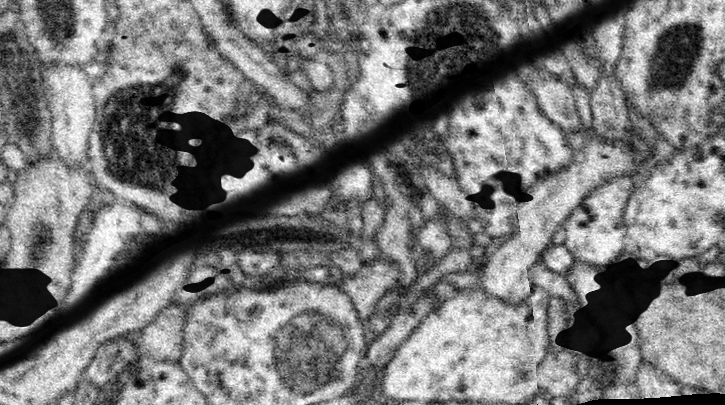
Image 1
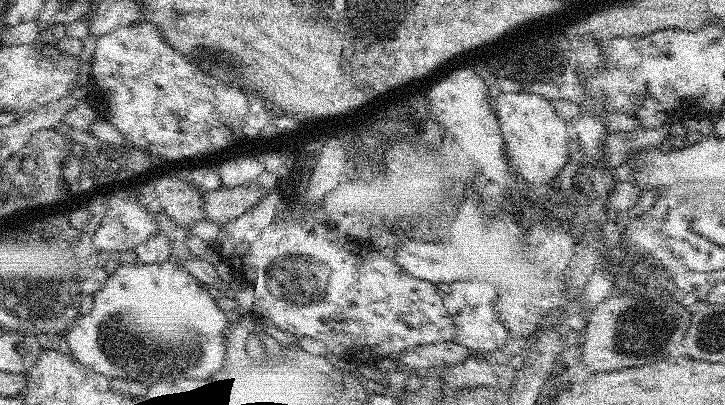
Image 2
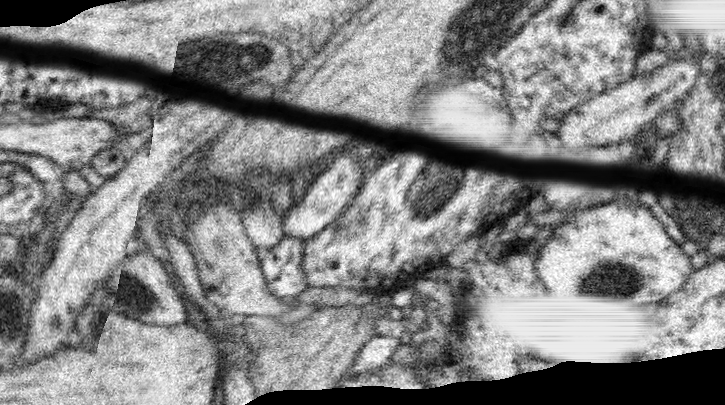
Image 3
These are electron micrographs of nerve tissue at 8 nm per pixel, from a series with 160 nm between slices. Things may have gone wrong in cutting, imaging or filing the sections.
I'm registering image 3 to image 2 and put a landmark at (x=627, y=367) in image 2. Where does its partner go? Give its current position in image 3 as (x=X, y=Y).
(x=117, y=321)

